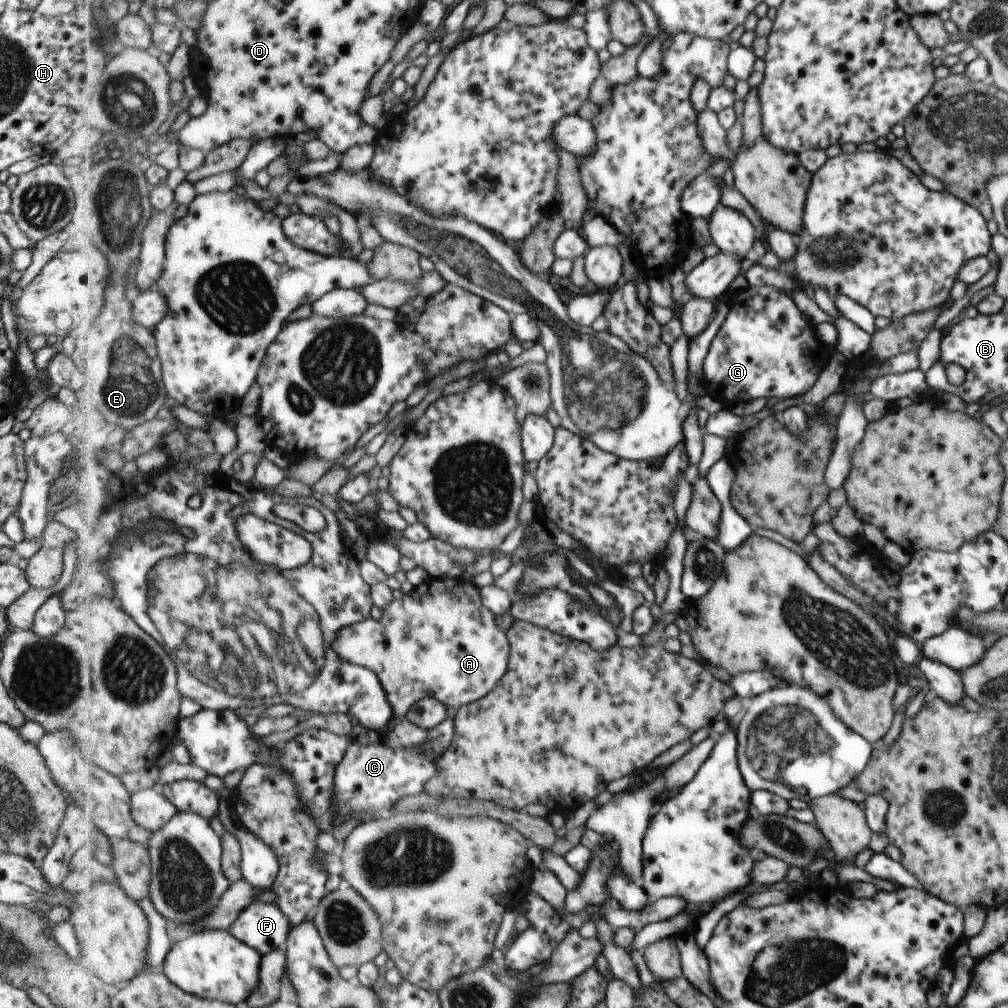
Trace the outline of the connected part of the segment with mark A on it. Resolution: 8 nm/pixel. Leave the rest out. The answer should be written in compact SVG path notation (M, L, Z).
M463 577L431 579L424 582L421 588L417 588L417 590L421 592L420 596L413 591L401 599L391 601L391 604L388 604L382 610L383 616L379 620L373 616L369 616L365 621L358 622L357 625L350 625L347 626L347 628L343 628L341 632L338 633L338 638L333 644L334 649L340 654L341 658L345 658L348 663L367 667L375 671L375 674L379 675L388 697L390 698L394 716L398 719L405 718L419 701L427 697L435 697L441 702L444 702L449 708L461 709L462 706L470 705L472 702L486 697L498 685L498 682L505 676L510 664L511 643L507 636L507 632L501 632L501 630L499 630L499 626L497 626L497 622L495 622L496 615L483 604L481 591L476 588L472 580L467 580Z

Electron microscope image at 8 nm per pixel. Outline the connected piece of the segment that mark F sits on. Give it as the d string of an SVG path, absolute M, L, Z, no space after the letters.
M260 901L246 908L229 928L233 935L255 947L263 957L285 947L291 929L292 922L277 903Z

